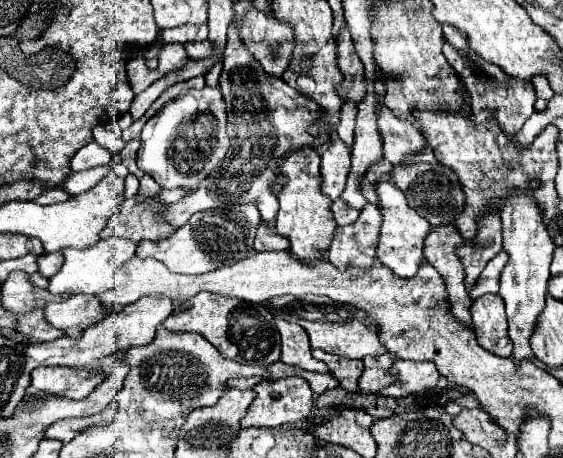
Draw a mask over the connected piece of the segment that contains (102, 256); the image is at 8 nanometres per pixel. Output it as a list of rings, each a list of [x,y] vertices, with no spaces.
[[[108,237],[108,239],[100,239],[96,243],[96,247],[88,247],[88,249],[70,249],[66,247],[62,251],[64,255],[64,265],[60,267],[60,271],[56,275],[52,275],[50,279],[50,287],[48,291],[54,295],[62,295],[62,293],[90,293],[90,295],[98,295],[102,291],[108,291],[114,287],[114,273],[116,269],[120,269],[130,257],[134,257],[136,253],[136,243],[124,237]]]

